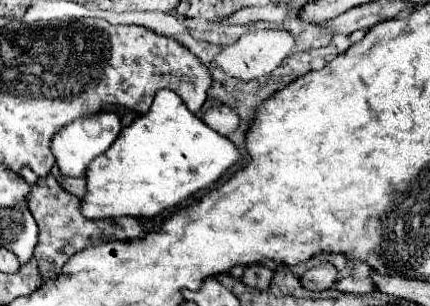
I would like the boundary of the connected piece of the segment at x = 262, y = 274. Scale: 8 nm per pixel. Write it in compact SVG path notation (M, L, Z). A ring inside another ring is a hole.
M250 265L246 267L244 275L242 275L242 283L250 285L250 287L256 287L256 289L268 289L270 285L270 279L272 279L272 271L268 267L260 267L260 265Z

